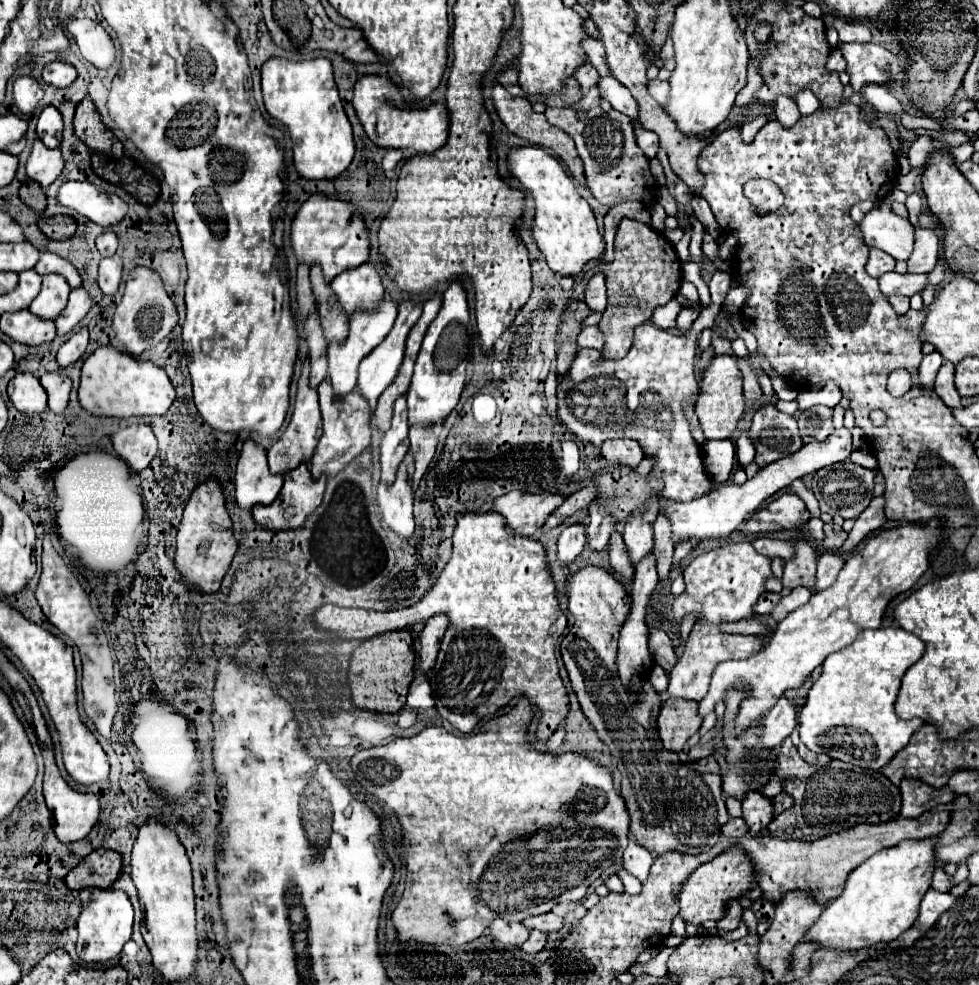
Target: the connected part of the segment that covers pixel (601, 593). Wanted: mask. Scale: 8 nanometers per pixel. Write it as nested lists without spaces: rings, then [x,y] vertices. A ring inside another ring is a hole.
[[[586,564],[566,580],[566,590],[574,624],[560,642],[562,660],[584,714],[598,730],[622,774],[630,834],[652,854],[668,850],[698,852],[702,846],[714,846],[722,824],[728,822],[722,776],[704,772],[698,764],[680,762],[676,752],[668,752],[660,744],[656,728],[660,696],[642,678],[636,678],[632,690],[626,690],[616,674],[618,632],[630,612],[624,586],[604,566]]]

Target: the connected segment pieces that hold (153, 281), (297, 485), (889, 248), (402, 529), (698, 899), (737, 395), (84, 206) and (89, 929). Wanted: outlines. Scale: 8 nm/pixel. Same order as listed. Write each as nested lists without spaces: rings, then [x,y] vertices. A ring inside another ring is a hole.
[[[136,266],[128,274],[126,290],[124,290],[122,302],[116,308],[114,324],[112,324],[112,328],[114,328],[120,344],[124,346],[124,350],[130,356],[138,358],[142,352],[146,352],[152,346],[156,346],[158,342],[162,342],[172,332],[172,328],[176,326],[176,322],[178,322],[176,306],[170,300],[170,296],[166,294],[160,276],[156,272],[152,272],[150,268]]]
[[[300,464],[296,470],[284,474],[284,486],[276,498],[276,502],[272,502],[270,506],[256,506],[252,510],[252,518],[256,522],[256,526],[260,528],[268,528],[270,532],[284,532],[284,530],[296,530],[302,528],[308,520],[308,516],[322,504],[324,498],[324,484],[326,480],[312,480],[308,466]]]
[[[890,202],[876,204],[862,222],[856,224],[868,248],[878,248],[894,260],[908,260],[914,246],[914,226],[890,210]]]
[[[410,454],[402,460],[396,472],[396,480],[392,486],[378,486],[378,506],[382,512],[382,518],[386,526],[402,536],[410,538],[414,534],[414,516],[412,516],[412,486],[410,486],[410,476],[414,472],[414,460]]]
[[[732,848],[714,860],[698,866],[682,884],[680,892],[676,894],[676,900],[680,904],[678,916],[684,918],[686,924],[702,924],[706,920],[720,920],[724,916],[724,904],[730,898],[742,896],[748,888],[754,886],[752,880],[752,862],[740,852],[738,848]]]
[[[714,354],[708,368],[702,374],[700,396],[696,402],[696,416],[700,418],[700,426],[708,440],[732,438],[736,424],[744,412],[744,396],[742,396],[742,372],[736,364],[736,356]]]
[[[64,182],[58,190],[56,200],[102,228],[116,226],[128,212],[126,202],[122,202],[116,194],[110,198],[90,182]]]
[[[92,890],[92,902],[82,908],[78,918],[78,942],[76,952],[84,962],[106,962],[114,960],[124,944],[132,938],[134,910],[128,896],[122,890]]]

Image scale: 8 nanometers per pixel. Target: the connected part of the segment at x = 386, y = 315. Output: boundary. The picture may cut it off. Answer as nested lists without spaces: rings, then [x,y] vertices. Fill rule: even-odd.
[[[386,294],[384,300],[380,302],[378,310],[374,314],[368,312],[354,312],[354,316],[350,316],[350,332],[344,344],[330,344],[328,346],[328,378],[330,384],[334,388],[334,394],[338,398],[350,394],[356,388],[356,378],[358,378],[358,364],[388,336],[388,332],[394,326],[398,308],[396,304],[390,300],[390,296]]]

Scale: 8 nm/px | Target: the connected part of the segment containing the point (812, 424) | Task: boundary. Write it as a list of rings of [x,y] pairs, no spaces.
[[[816,406],[816,408],[818,408],[818,416],[810,414],[810,418],[804,418],[804,420],[798,418],[798,428],[804,444],[820,442],[834,430],[830,422],[830,408],[826,406]]]

